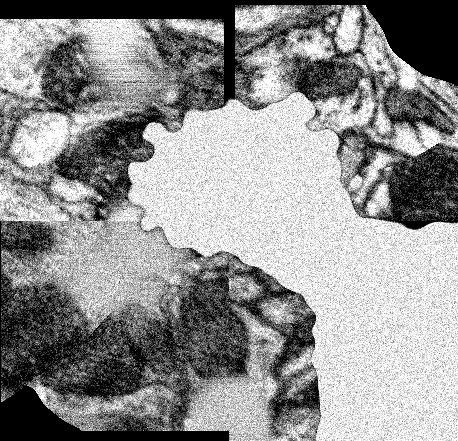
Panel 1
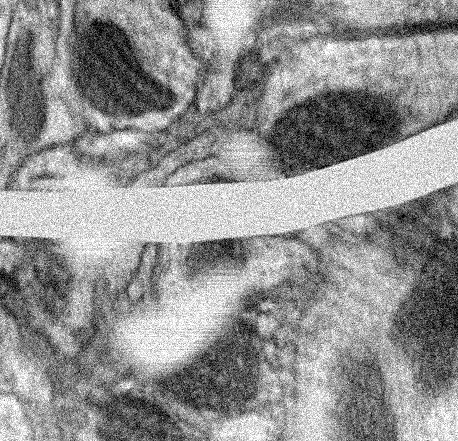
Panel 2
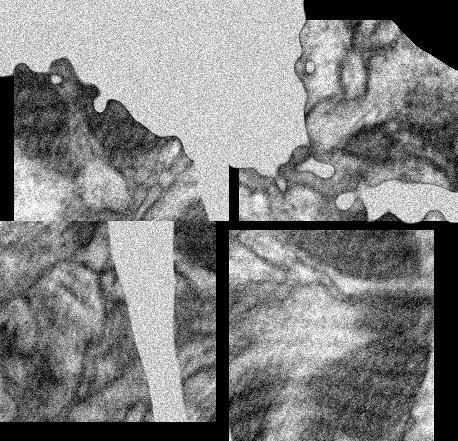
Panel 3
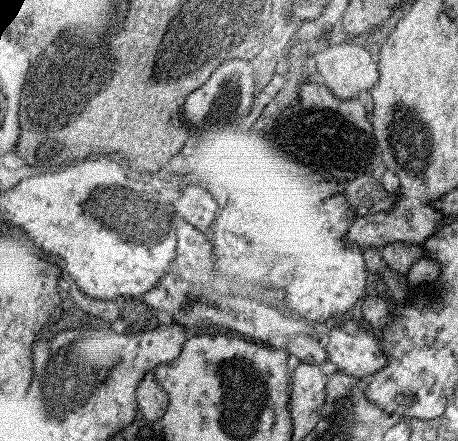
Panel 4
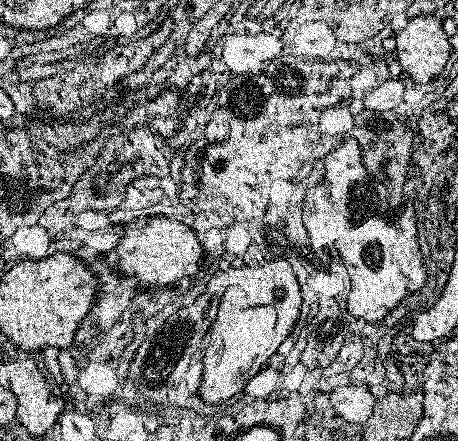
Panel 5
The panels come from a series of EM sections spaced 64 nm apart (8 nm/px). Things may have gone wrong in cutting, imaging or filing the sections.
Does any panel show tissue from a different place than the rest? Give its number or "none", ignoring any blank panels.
5

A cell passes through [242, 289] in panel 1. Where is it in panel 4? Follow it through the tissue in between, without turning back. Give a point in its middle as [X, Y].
[194, 261]

